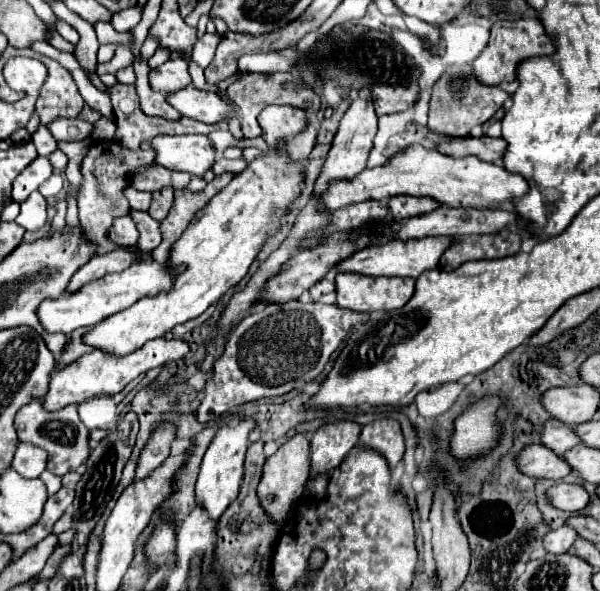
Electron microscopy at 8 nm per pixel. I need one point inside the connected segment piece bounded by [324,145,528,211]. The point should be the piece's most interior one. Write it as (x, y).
(469, 182)

